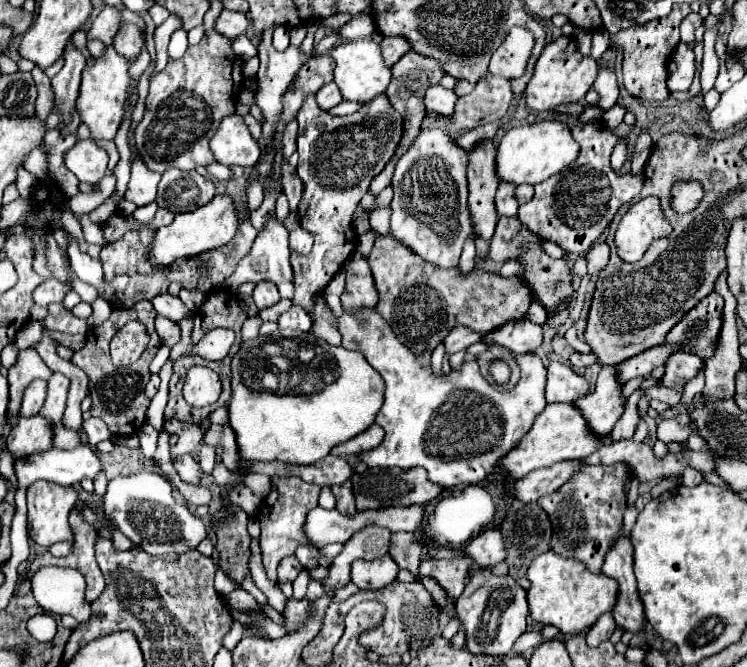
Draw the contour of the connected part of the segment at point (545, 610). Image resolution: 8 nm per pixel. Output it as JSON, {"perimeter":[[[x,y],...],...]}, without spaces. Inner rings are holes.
{"perimeter":[[[552,549],[532,561],[528,569],[528,579],[532,587],[526,597],[532,619],[542,625],[554,625],[562,633],[574,635],[586,631],[602,613],[612,611],[612,607],[616,605],[618,583],[614,579],[604,573],[594,575],[592,571],[588,571],[588,567],[584,567],[584,563],[576,559],[564,559]]]}

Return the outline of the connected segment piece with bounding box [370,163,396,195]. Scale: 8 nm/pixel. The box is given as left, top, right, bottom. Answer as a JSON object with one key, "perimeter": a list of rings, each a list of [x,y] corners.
{"perimeter":[[[386,163],[386,171],[382,171],[382,173],[370,183],[370,191],[372,191],[374,195],[378,195],[384,187],[390,185],[390,179],[392,179],[392,173],[394,173],[394,165],[396,165],[396,163]]]}

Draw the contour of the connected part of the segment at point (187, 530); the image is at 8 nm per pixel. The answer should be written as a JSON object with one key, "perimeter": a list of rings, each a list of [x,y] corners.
{"perimeter":[[[142,469],[136,475],[114,477],[108,483],[104,497],[106,515],[112,517],[120,531],[132,539],[132,543],[150,555],[186,553],[206,537],[206,529],[188,507],[182,507],[172,497],[172,485],[156,469]]]}

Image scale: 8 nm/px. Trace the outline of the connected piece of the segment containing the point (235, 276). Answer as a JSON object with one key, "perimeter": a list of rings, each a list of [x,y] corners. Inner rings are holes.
{"perimeter":[[[268,217],[264,229],[258,233],[250,253],[238,263],[236,271],[228,277],[228,289],[230,291],[238,291],[240,285],[244,283],[260,283],[260,281],[272,281],[280,295],[286,299],[292,299],[294,295],[294,275],[292,275],[292,265],[290,265],[290,251],[288,251],[288,229],[276,219],[276,217]]]}

